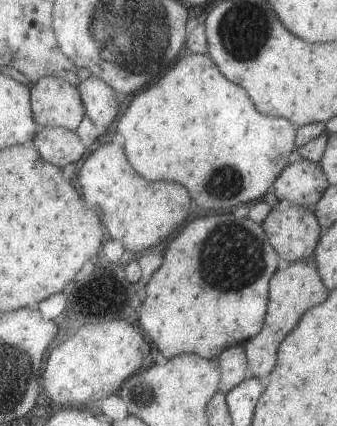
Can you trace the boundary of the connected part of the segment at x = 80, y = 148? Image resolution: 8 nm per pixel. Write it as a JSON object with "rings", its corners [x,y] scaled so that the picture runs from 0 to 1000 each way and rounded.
{"rings":[[[193,298],[119,303],[98,340],[119,352],[134,376],[172,392],[237,378],[258,345],[228,308]]]}

